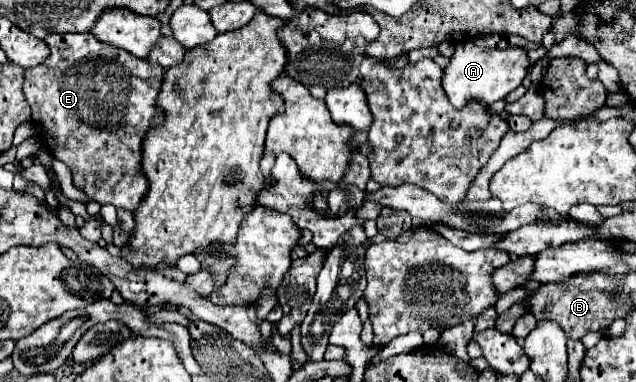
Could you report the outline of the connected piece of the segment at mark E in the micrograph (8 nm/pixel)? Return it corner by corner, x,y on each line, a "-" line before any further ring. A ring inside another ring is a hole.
74,32
66,36
50,34
46,38
50,48
48,60
28,68
24,72
24,94
32,108
32,122
42,124
40,142
62,160
74,176
74,186
86,192
100,204
112,204
134,212
148,194
148,180
142,172
142,140
146,132
162,124
164,114
158,108
158,92
164,78
160,66
152,66
148,60
128,56
122,48
110,48
110,44
98,44
88,32

